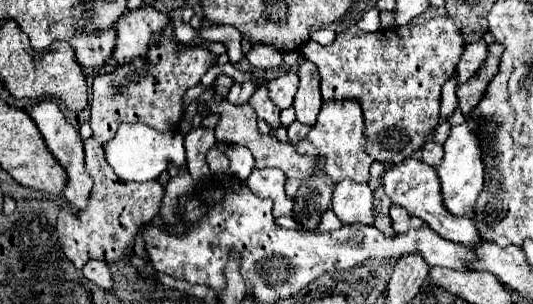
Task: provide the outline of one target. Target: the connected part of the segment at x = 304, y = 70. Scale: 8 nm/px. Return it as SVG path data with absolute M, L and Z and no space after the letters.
M287 52L285 56L287 56L289 64L293 64L293 62L301 64L299 66L299 80L301 80L299 92L295 94L295 102L293 102L297 120L307 126L313 126L317 120L317 114L321 110L321 104L323 104L323 98L319 92L319 72L317 72L315 64L301 58L297 52Z

